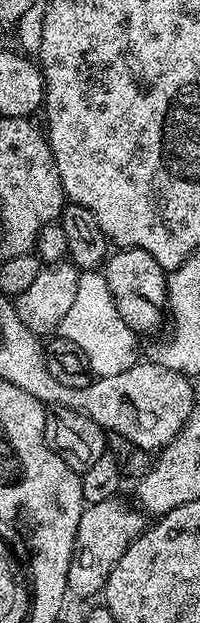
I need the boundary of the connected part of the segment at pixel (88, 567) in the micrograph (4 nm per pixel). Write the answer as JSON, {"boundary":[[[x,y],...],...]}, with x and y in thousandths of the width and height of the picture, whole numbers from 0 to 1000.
{"boundary":[[[595,798],[510,803],[505,807],[435,811],[390,835],[385,865],[365,878],[365,897],[345,904],[335,949],[370,958],[475,958],[520,950],[565,910],[605,897],[660,870],[730,849],[720,825],[660,817]]]}

